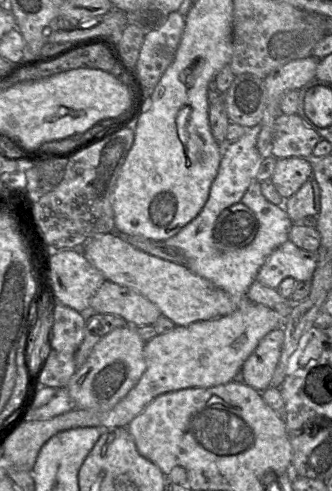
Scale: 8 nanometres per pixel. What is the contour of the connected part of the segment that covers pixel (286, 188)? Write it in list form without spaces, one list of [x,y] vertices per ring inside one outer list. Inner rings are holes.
[[[285,157],[278,158],[270,178],[278,193],[287,199],[295,194],[312,176],[311,158]]]

